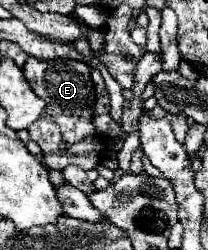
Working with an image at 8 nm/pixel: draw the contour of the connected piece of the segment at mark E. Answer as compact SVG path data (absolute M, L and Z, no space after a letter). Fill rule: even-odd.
M33 57L27 59L23 65L25 79L33 87L33 91L47 101L41 117L27 127L31 141L35 141L41 151L43 151L43 163L49 169L59 169L63 171L67 165L79 165L81 169L89 171L95 169L101 163L99 153L89 153L89 155L59 155L59 143L77 143L85 137L95 137L97 131L93 127L93 99L95 99L95 87L91 81L89 67L81 61L73 59L51 59L51 61L37 61Z

